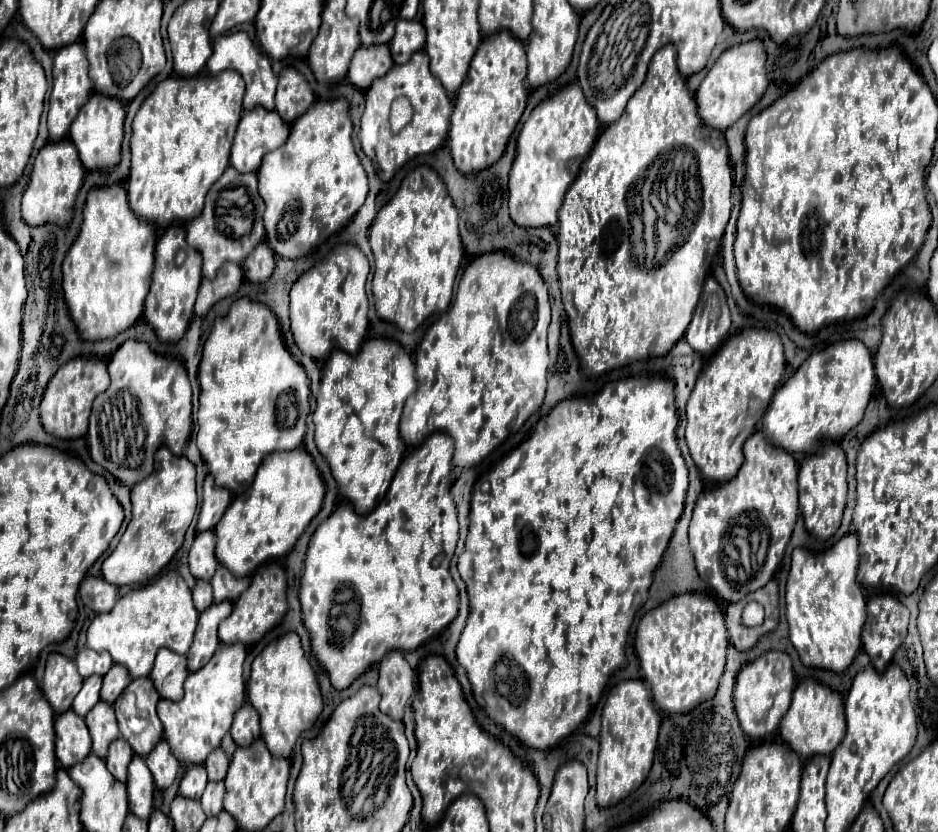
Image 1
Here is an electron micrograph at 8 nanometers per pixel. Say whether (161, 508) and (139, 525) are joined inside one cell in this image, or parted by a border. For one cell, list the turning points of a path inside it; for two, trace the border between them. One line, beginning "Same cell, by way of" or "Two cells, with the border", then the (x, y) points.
Same cell, by way of (148, 516)

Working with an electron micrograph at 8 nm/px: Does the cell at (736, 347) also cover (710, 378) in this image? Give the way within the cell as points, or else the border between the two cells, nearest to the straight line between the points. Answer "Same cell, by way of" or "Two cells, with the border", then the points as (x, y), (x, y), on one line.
Same cell, by way of (718, 361)

